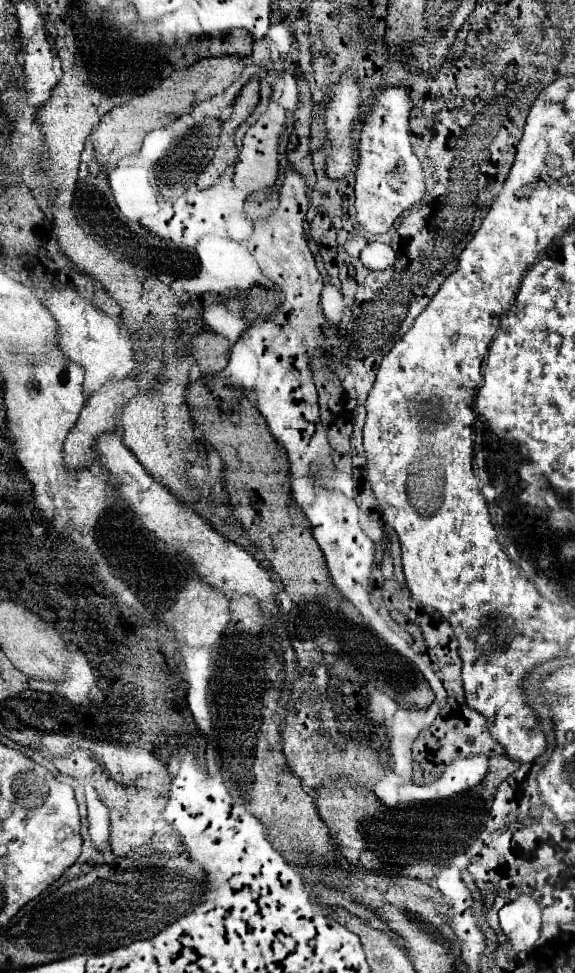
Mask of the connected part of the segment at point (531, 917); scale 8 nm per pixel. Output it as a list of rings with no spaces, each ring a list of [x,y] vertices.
[[[518,896],[500,910],[500,926],[512,944],[510,954],[518,954],[536,944],[542,930],[542,908],[532,896]]]

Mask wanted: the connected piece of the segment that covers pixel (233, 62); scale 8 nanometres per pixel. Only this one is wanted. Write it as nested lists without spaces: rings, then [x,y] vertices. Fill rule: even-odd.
[[[220,56],[220,58],[204,58],[188,68],[172,72],[158,88],[132,98],[126,104],[120,104],[112,108],[92,130],[90,142],[92,150],[96,154],[96,162],[102,166],[100,172],[106,172],[104,168],[110,166],[110,172],[118,166],[118,160],[133,158],[133,155],[141,156],[140,146],[148,132],[170,124],[172,120],[180,118],[182,114],[190,112],[192,106],[196,106],[202,100],[208,100],[210,96],[216,96],[224,92],[234,78],[238,78],[244,70],[244,58],[242,56]]]

